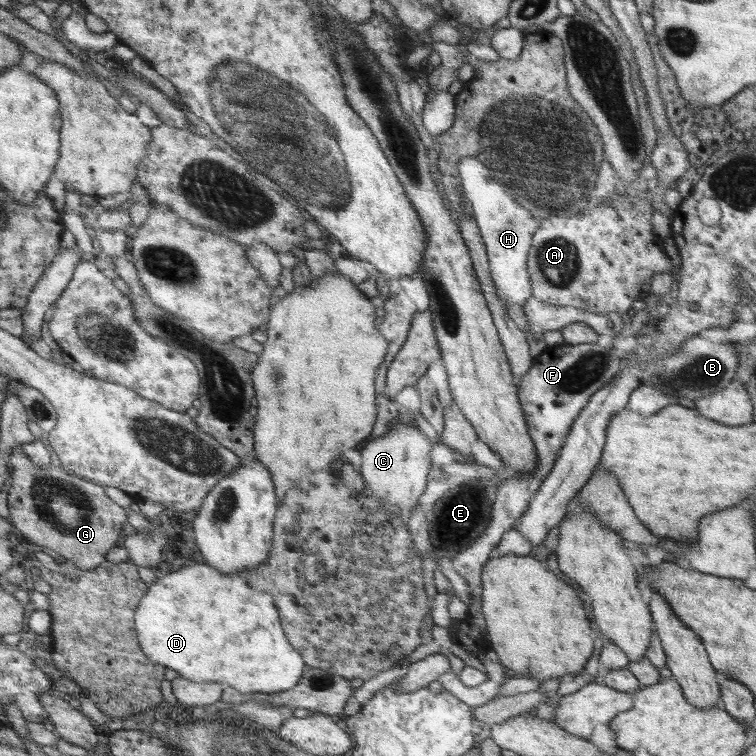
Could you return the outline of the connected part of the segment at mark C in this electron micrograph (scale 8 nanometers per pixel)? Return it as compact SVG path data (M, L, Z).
M406 418L392 423L396 425L388 429L386 435L370 439L370 442L360 449L362 461L359 471L370 494L378 495L378 498L382 498L382 505L398 509L402 517L409 518L426 489L427 476L432 469L433 445L424 438L418 427L414 423L408 423Z

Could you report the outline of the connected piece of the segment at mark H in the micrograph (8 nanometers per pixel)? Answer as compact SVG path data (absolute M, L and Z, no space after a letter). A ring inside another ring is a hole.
M468 156L460 162L460 186L464 190L465 197L471 207L482 241L485 244L487 262L490 270L490 278L494 280L498 298L504 309L508 306L524 306L529 297L533 296L533 283L529 274L529 254L533 246L533 235L541 230L543 221L533 218L532 214L517 204L505 191L502 183L493 178L492 171L485 167L477 158Z

